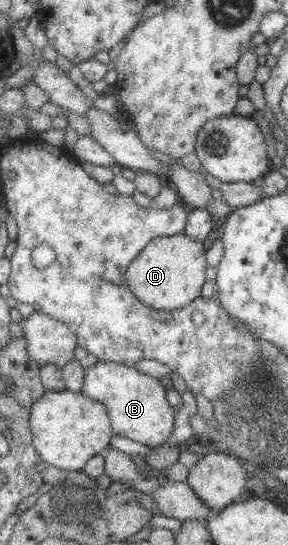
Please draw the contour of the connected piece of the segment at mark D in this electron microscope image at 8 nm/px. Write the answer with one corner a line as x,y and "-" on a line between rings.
184,233
151,239
127,269
127,285
144,305
156,310
184,309
201,297
206,282
206,252
201,241

